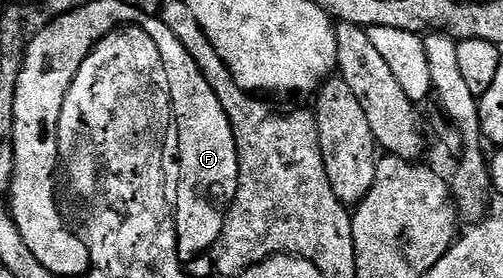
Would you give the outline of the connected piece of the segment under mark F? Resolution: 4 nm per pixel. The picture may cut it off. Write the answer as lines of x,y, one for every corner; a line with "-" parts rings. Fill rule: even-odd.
147,16
147,19
143,22
143,27
141,27
142,33
146,35
149,39
151,46
153,47
154,53
159,54
159,58
163,61
163,74
167,77
167,94
171,97
171,114
175,117
175,130
179,133
179,187
175,190
175,200
173,196
173,214
179,217
179,250
183,254
199,254
202,250
210,251
216,240
221,236
223,231
223,219
225,217
224,211
231,204
231,199
235,197
237,192
237,184
239,183
239,157
237,156
237,148
235,147
235,137
233,136
233,128
227,122
227,113
223,111
223,105
217,100
217,96
213,92
213,88
209,84
207,75
201,72
201,68
197,63
195,63
196,55
190,53
183,47
183,42
162,22
161,19
155,18
159,16

